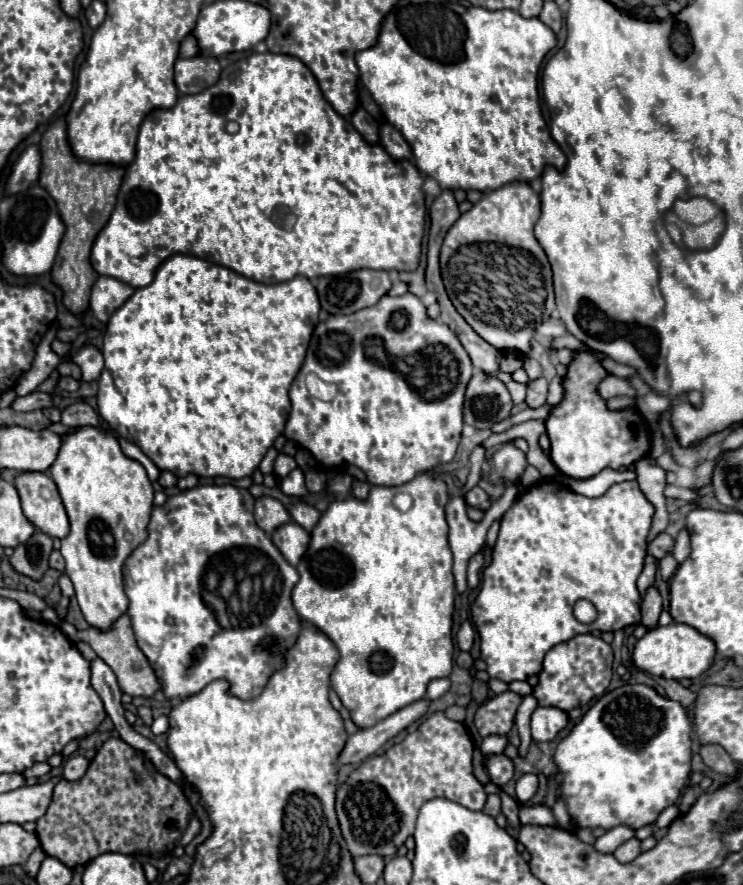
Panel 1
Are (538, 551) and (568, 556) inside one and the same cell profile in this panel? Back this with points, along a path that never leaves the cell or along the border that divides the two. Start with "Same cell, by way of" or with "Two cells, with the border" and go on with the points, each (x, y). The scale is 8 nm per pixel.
Same cell, by way of (553, 558)

